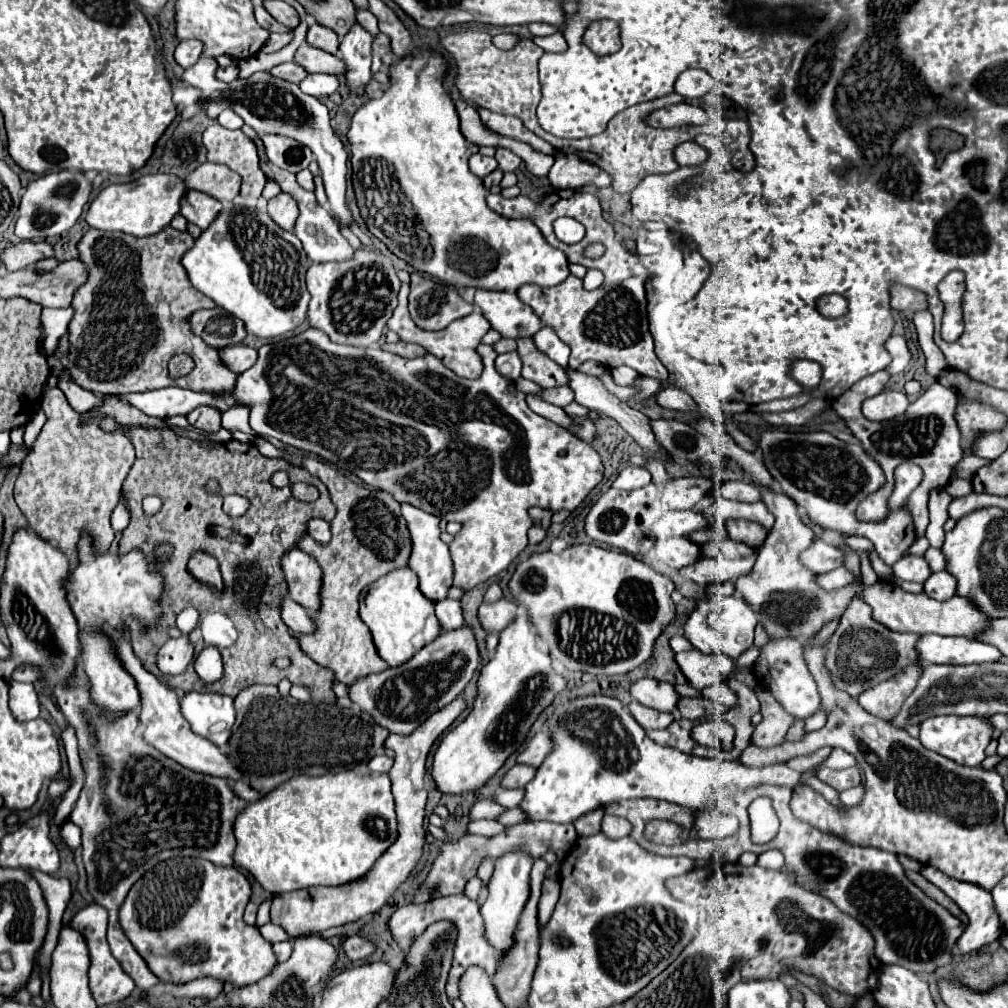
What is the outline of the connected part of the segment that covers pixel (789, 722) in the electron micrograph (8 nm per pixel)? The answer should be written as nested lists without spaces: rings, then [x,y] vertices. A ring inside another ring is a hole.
[[[757,686],[755,688],[759,702],[761,702],[761,714],[763,714],[763,722],[755,728],[751,742],[761,746],[761,748],[769,748],[775,744],[781,744],[785,740],[787,730],[793,726],[795,716],[789,716],[781,704],[777,704],[777,700],[773,700],[773,694],[767,688]]]

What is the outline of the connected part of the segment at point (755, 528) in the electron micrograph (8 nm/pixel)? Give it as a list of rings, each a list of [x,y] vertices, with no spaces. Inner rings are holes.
[[[727,520],[725,524],[727,524],[729,536],[733,540],[749,544],[753,548],[761,548],[765,538],[769,536],[769,528],[765,528],[757,522],[751,522],[751,520]]]

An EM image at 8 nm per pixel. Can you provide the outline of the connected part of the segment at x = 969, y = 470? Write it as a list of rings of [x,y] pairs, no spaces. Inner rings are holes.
[[[967,452],[967,454],[959,460],[959,464],[955,466],[953,476],[955,476],[955,478],[967,478],[967,480],[971,480],[973,474],[977,472],[977,468],[983,468],[983,464],[991,464],[991,460],[981,460],[979,456]]]

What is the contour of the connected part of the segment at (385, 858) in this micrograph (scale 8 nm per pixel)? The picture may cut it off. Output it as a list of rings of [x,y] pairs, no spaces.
[[[463,694],[429,716],[413,734],[409,736],[397,736],[389,734],[385,740],[385,748],[395,750],[395,764],[389,772],[391,778],[391,788],[397,804],[397,822],[399,822],[399,838],[397,842],[377,860],[375,868],[363,876],[357,882],[345,884],[345,886],[335,886],[335,888],[305,888],[297,892],[285,892],[273,896],[273,906],[271,906],[271,922],[281,926],[291,940],[307,934],[317,934],[333,926],[341,926],[347,922],[355,922],[363,916],[375,914],[381,910],[387,900],[393,896],[393,892],[409,878],[409,874],[415,870],[417,862],[423,856],[423,846],[425,846],[425,800],[427,800],[427,790],[423,784],[425,778],[425,760],[427,754],[433,746],[433,742],[455,722],[455,718],[465,710],[465,698]]]

